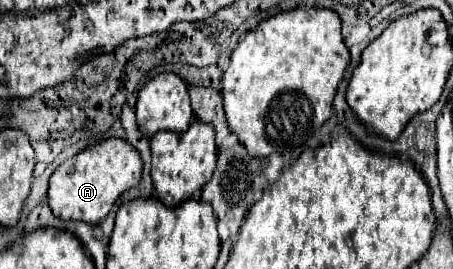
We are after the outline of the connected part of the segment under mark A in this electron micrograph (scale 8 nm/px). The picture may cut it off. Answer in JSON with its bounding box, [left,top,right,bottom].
[48,137,142,223]

